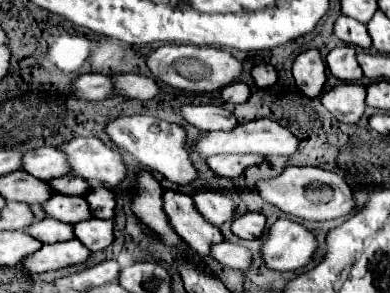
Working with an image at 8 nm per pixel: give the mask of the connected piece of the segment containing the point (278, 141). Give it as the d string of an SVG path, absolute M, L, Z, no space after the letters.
M255 119L249 123L239 123L229 131L207 131L201 133L201 137L195 143L195 151L211 157L211 155L221 155L221 153L259 153L259 155L293 155L297 151L297 139L289 133L289 129L281 127L279 123L275 123L273 119Z

